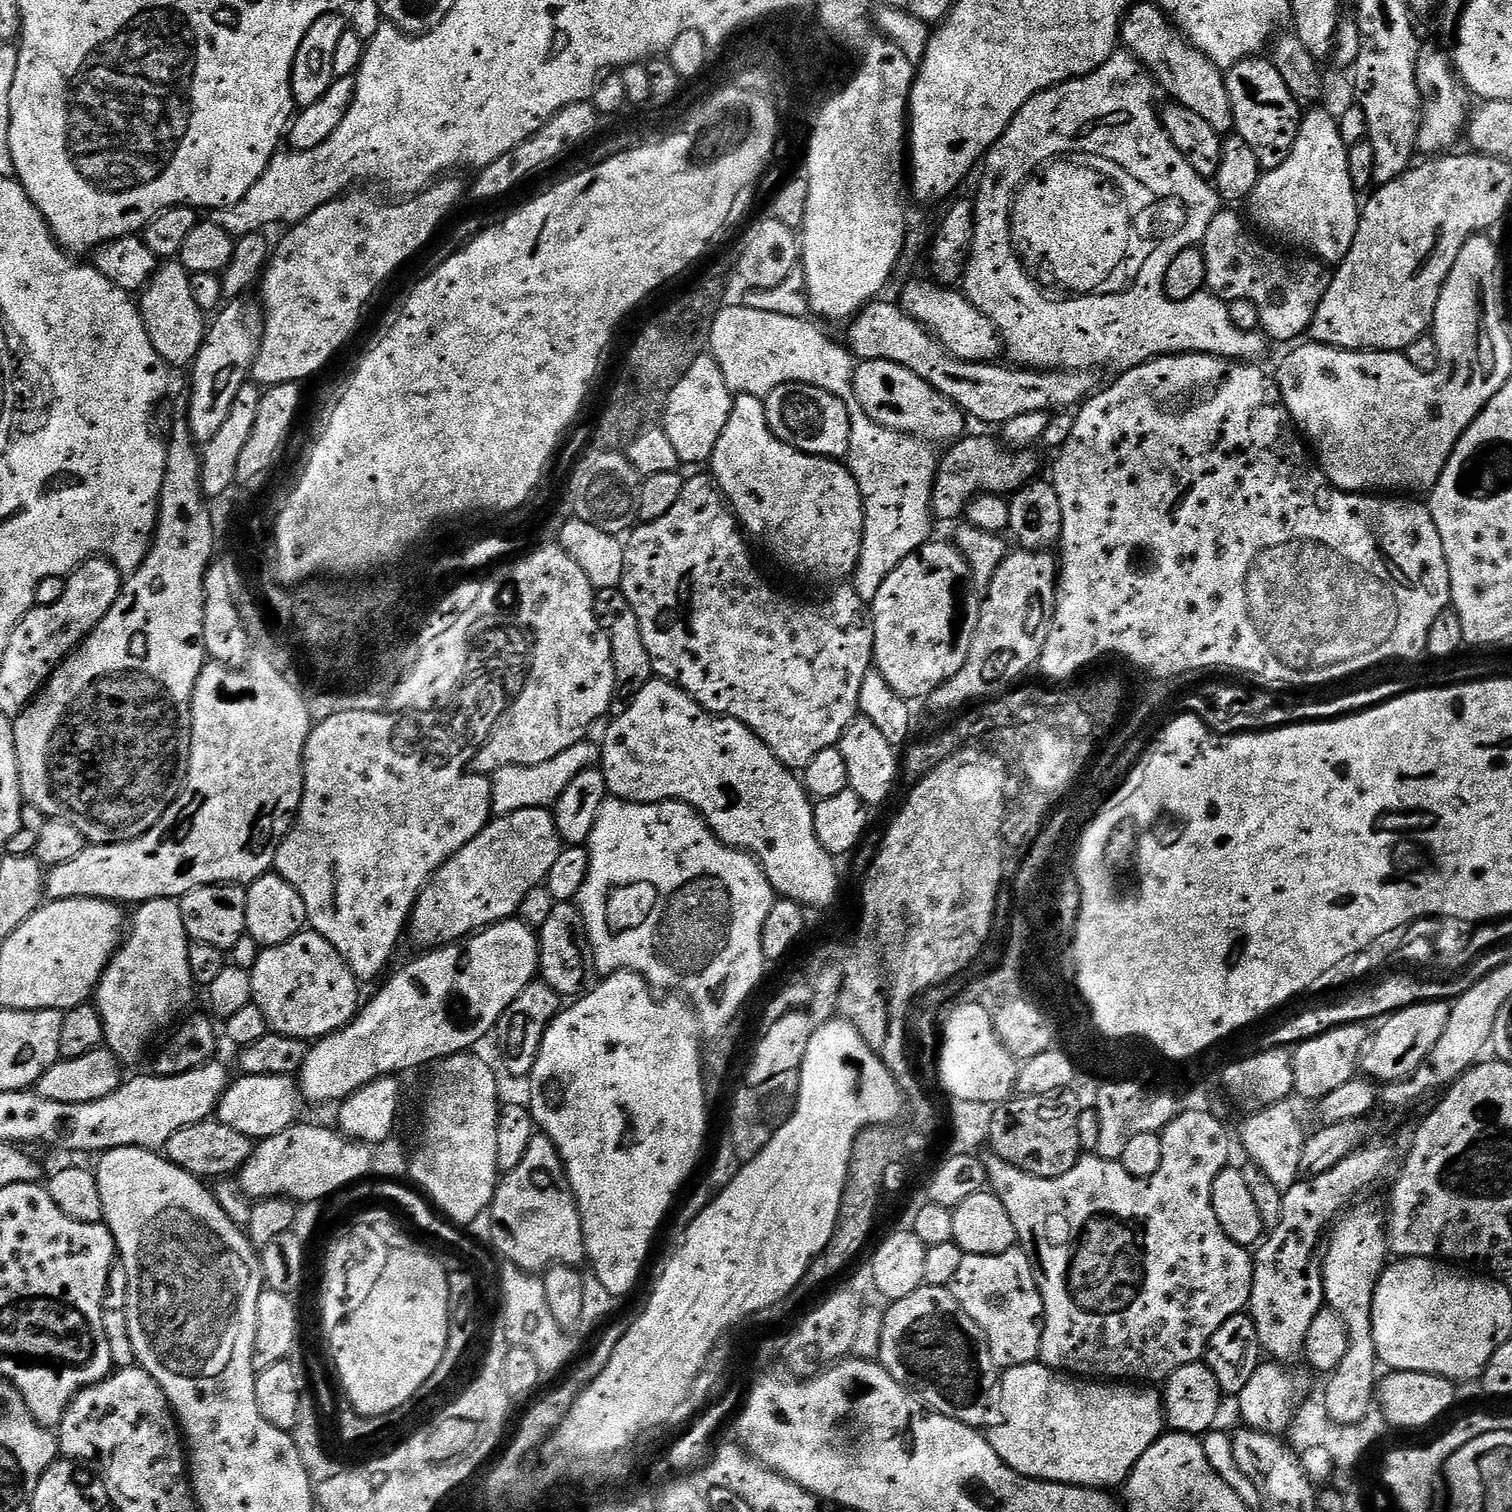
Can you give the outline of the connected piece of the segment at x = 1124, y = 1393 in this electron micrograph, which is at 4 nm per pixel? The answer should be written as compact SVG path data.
M1039 1362L1034 1364L1023 1364L1007 1369L1000 1378L1000 1402L999 1411L1004 1411L1004 1424L996 1428L996 1432L989 1431L987 1438L994 1446L994 1450L1005 1462L1019 1472L1022 1476L1031 1476L1034 1480L1053 1480L1055 1484L1078 1484L1081 1488L1098 1488L1101 1490L1113 1490L1125 1483L1132 1475L1134 1466L1150 1450L1150 1446L1155 1440L1160 1439L1166 1428L1164 1409L1159 1395L1152 1392L1139 1392L1139 1387L1129 1386L1124 1382L1077 1382L1067 1375L1053 1372L1046 1365Z

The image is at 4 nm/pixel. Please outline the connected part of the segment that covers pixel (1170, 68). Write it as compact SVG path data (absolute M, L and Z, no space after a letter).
M1138 2L1128 9L1122 25L1122 44L1148 69L1153 81L1172 95L1169 97L1175 103L1186 106L1186 110L1194 110L1194 114L1210 122L1216 132L1228 134L1235 129L1236 119L1226 90L1225 73L1210 57L1184 39L1164 15L1159 3Z

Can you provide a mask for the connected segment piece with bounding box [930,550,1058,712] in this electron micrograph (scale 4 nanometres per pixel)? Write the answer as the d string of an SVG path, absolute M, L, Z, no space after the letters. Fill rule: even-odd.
M1048 550L1015 551L1005 555L994 578L986 585L986 595L980 605L980 621L962 670L931 694L930 703L940 712L960 708L971 700L992 696L995 692L1003 693L1017 683L1015 680L1027 668L1037 667L1052 625L1052 611L1056 608L1058 560Z

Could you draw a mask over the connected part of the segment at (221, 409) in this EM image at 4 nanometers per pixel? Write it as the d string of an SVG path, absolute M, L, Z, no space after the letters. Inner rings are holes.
M228 302L219 309L216 321L207 325L204 344L190 365L192 372L192 397L188 400L186 419L197 445L203 446L222 430L230 410L234 406L234 397L242 386L249 383L252 367L260 349L262 316L244 302Z

